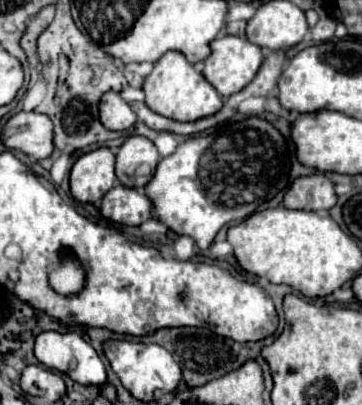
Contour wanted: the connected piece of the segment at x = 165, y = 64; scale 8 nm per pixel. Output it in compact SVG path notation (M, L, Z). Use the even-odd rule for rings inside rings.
M174 50L166 52L154 64L154 70L144 80L142 90L146 94L148 108L152 108L154 112L158 112L166 118L178 120L178 122L192 122L192 120L210 116L222 108L222 98L216 92L216 88L202 76L202 72L198 72L186 60L186 56L182 56L182 52L174 52Z

